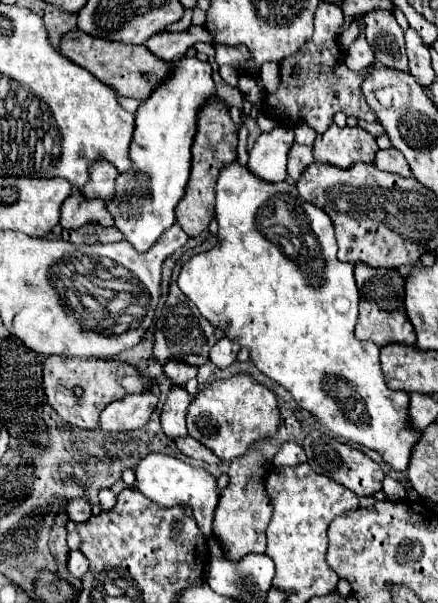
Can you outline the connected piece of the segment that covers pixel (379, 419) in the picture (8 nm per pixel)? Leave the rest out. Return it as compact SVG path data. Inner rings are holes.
M233 160L231 164L227 164L227 168L223 168L221 172L221 178L217 182L217 222L219 222L219 230L223 234L219 234L219 244L215 244L215 248L211 248L209 252L203 252L203 254L197 254L193 256L183 268L181 268L181 274L179 274L179 290L199 308L201 316L207 318L213 326L217 328L223 328L225 334L235 340L235 342L241 342L241 346L249 348L249 354L251 354L251 362L263 372L267 374L269 378L273 378L275 382L283 384L291 396L297 400L297 404L305 410L309 410L313 416L317 416L317 420L327 426L331 432L335 432L339 438L343 440L351 440L351 442L357 442L357 444L363 444L367 448L373 448L377 450L383 460L387 464L391 464L395 470L405 470L407 468L407 462L409 462L409 454L411 454L411 448L413 444L419 440L419 432L411 430L409 424L407 424L407 406L409 406L409 394L407 392L395 392L395 390L389 390L383 382L383 376L381 376L381 368L379 368L379 348L375 344L369 344L365 340L357 340L353 336L353 330L355 330L355 324L357 324L357 316L359 316L359 290L355 286L355 278L353 278L353 266L351 264L343 264L337 260L337 242L335 242L335 228L333 228L333 222L331 218L327 218L327 214L313 206L311 202L303 200L297 192L297 188L293 184L287 184L285 180L283 182L277 182L277 184L269 184L267 180L261 180L259 176L255 176L247 166L241 166L237 160ZM329 380L341 380L341 384L327 384Z

